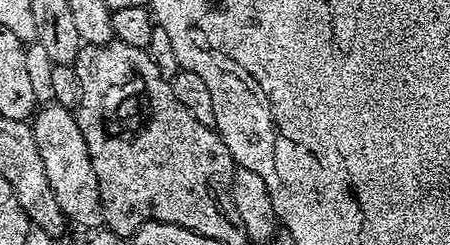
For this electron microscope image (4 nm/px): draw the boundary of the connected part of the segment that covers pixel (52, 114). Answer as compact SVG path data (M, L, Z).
M47 104L34 115L33 129L45 164L45 174L49 176L55 198L64 215L83 226L98 227L104 221L103 192L78 117L66 106Z

